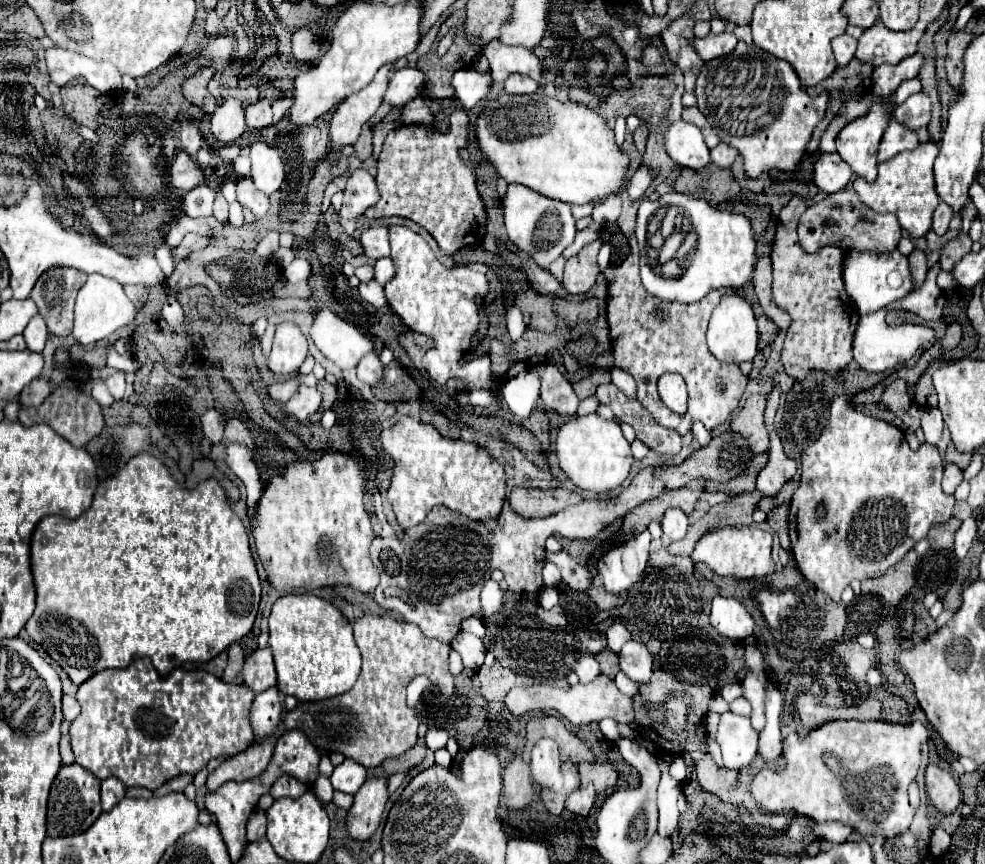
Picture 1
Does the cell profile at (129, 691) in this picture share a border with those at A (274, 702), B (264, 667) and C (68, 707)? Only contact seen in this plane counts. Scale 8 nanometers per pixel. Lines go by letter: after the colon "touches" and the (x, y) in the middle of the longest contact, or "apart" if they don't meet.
A: touches (250, 718)
B: touches (249, 688)
C: touches (80, 707)

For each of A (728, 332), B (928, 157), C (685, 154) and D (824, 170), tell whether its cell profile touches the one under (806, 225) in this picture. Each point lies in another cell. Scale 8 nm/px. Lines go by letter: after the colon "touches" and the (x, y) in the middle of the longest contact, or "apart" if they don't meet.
A: apart
B: touches (878, 211)
C: apart
D: touches (838, 191)

